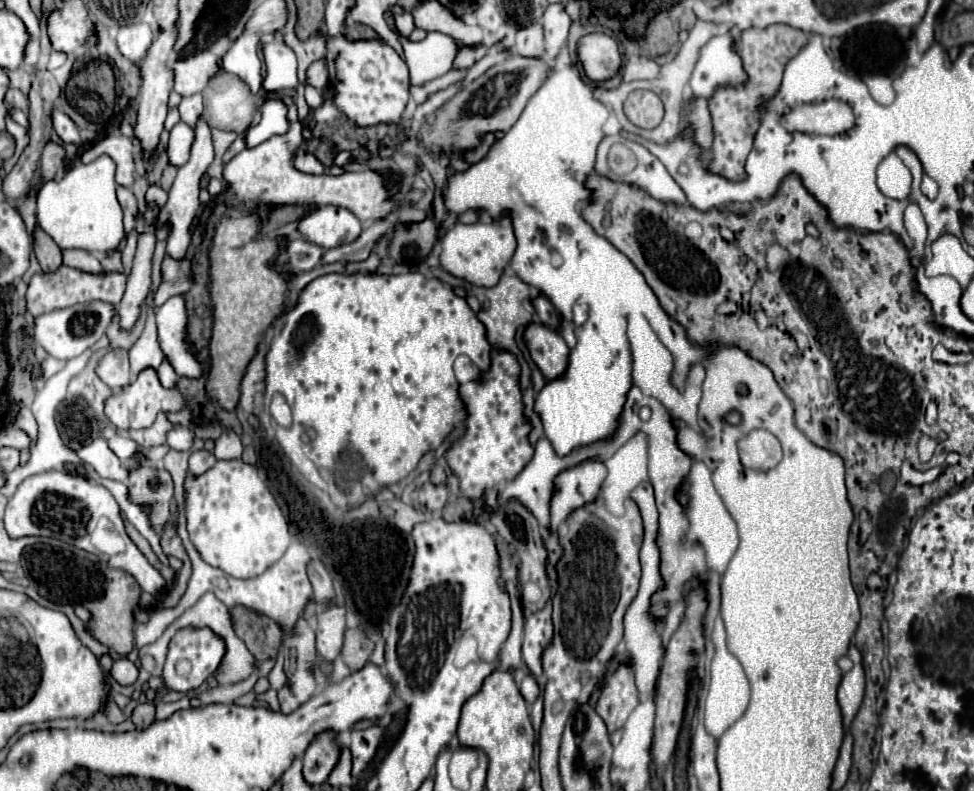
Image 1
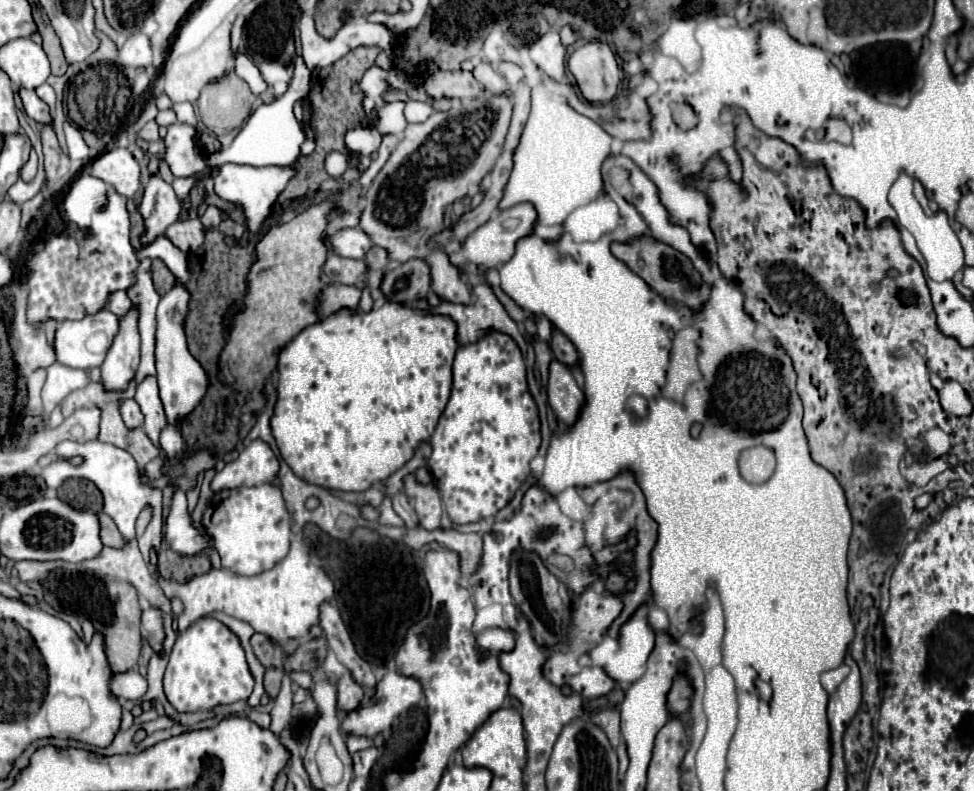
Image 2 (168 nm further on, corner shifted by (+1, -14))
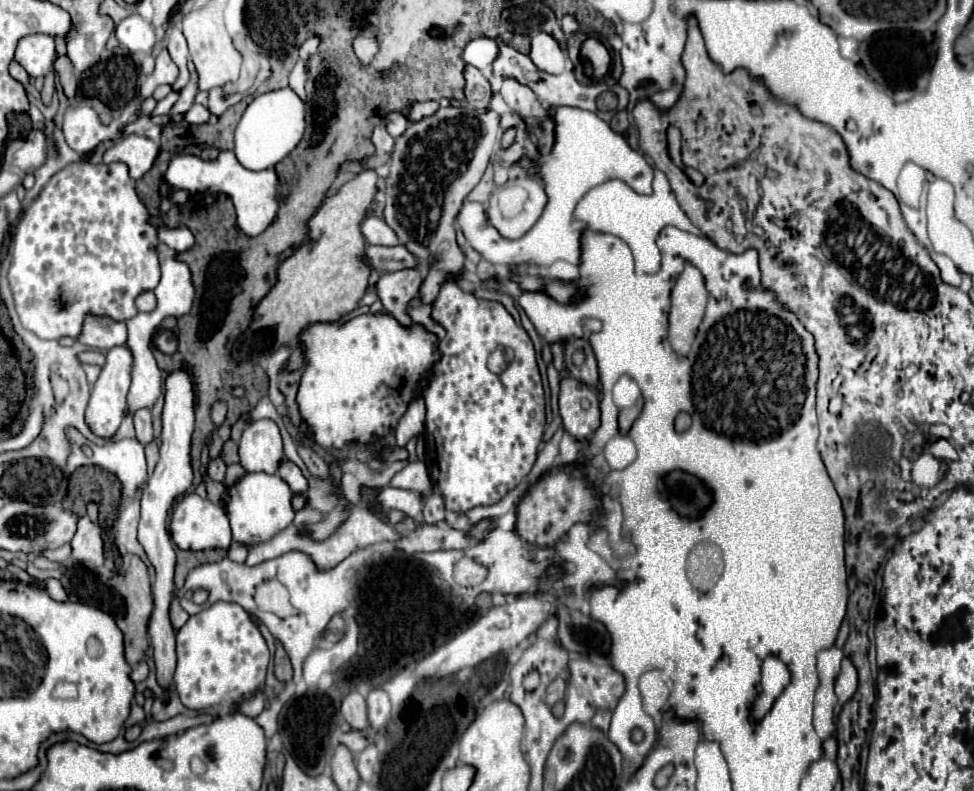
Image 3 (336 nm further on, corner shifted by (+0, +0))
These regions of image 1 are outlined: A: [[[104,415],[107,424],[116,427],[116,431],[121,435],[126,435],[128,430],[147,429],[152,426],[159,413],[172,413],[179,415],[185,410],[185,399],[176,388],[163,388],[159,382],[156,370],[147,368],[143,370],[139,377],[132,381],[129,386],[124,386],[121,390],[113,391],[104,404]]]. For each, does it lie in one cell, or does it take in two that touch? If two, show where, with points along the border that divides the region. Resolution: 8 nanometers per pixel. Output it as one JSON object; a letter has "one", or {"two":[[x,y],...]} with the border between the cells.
{"A":"one"}

